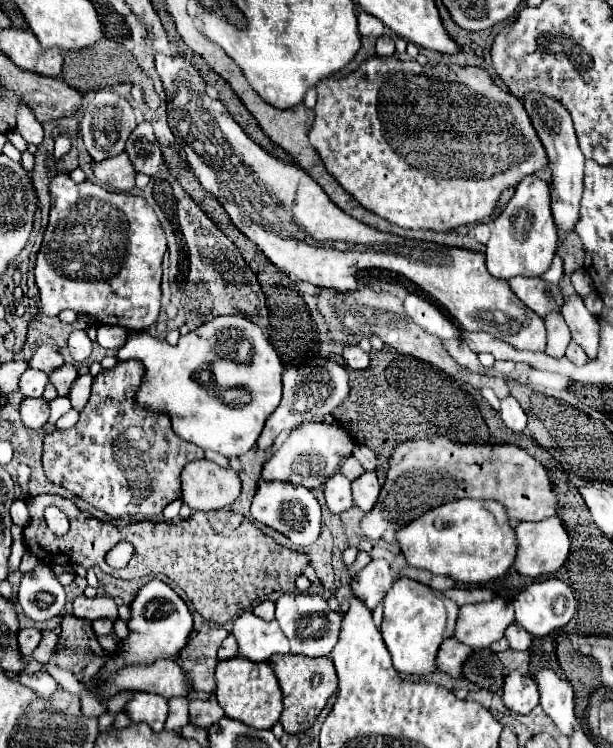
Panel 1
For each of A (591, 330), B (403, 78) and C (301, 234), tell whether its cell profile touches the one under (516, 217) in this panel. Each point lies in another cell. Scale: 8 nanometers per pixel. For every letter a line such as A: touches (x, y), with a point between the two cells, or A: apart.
A: apart
B: touches (523, 178)
C: touches (491, 273)

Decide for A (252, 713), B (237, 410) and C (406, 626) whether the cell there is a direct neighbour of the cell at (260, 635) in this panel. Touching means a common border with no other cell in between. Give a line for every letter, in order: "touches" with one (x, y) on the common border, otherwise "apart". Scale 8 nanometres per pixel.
A: touches (251, 660)
B: apart
C: apart

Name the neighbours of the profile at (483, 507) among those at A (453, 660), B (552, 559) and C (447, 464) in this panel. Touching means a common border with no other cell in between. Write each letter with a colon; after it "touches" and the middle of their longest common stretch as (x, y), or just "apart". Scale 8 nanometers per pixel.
A: apart
B: touches (516, 547)
C: touches (473, 498)

